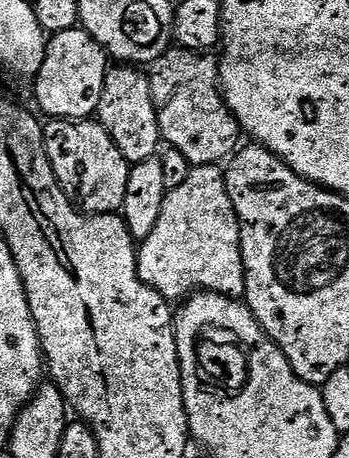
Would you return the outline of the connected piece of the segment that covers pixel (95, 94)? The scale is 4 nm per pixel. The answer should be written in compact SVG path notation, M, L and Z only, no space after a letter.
M81 29L61 31L47 42L44 65L40 65L40 73L32 83L38 98L37 110L43 116L50 115L46 117L51 120L90 119L100 105L107 70L108 56L92 36Z

